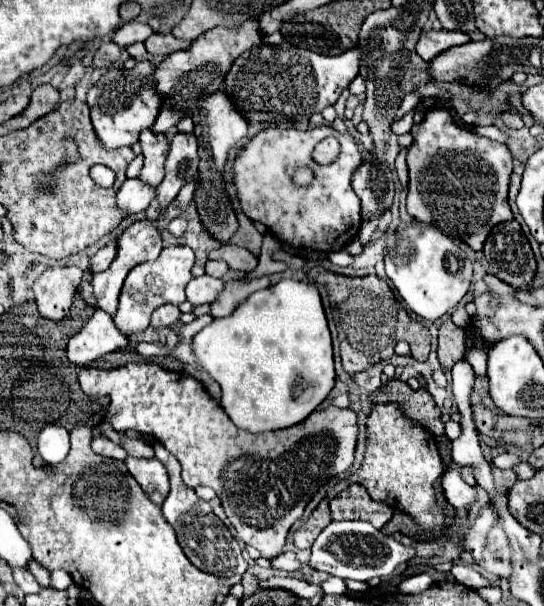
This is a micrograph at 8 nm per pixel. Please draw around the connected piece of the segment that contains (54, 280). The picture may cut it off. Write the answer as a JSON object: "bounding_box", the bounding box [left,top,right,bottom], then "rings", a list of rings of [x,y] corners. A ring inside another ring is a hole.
{"bounding_box":[34,267,82,321],"rings":[[[48,267],[34,283],[36,305],[42,317],[52,321],[64,319],[80,281],[82,269],[78,267]]]}

